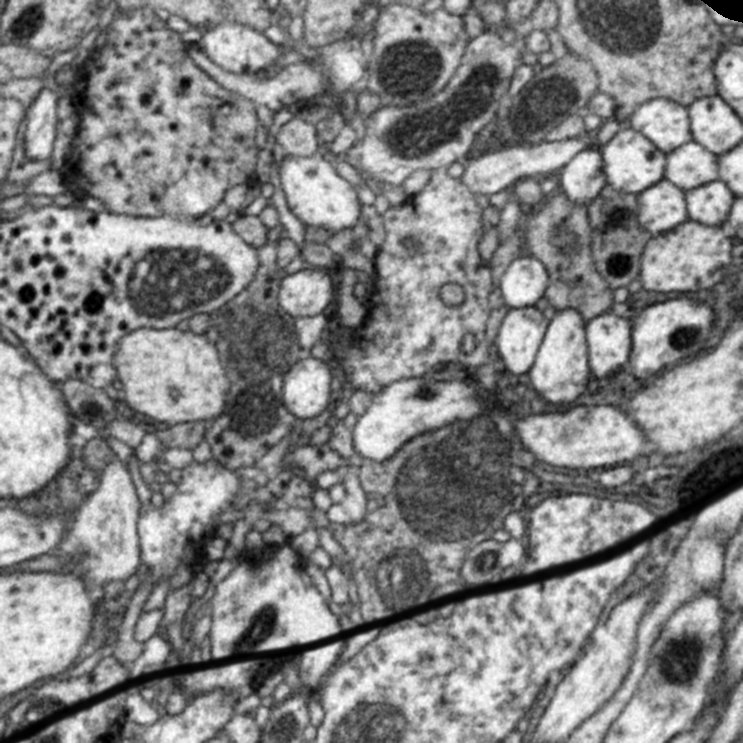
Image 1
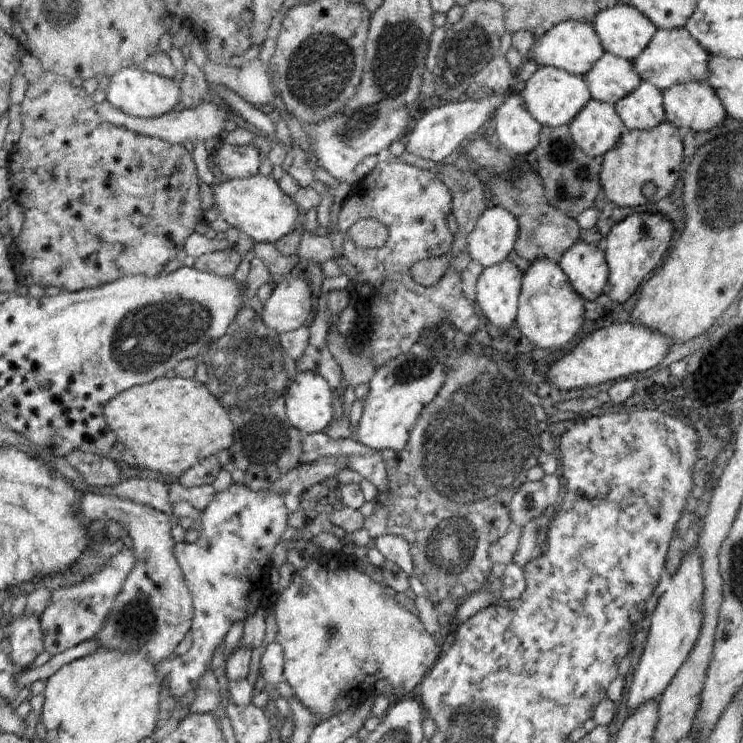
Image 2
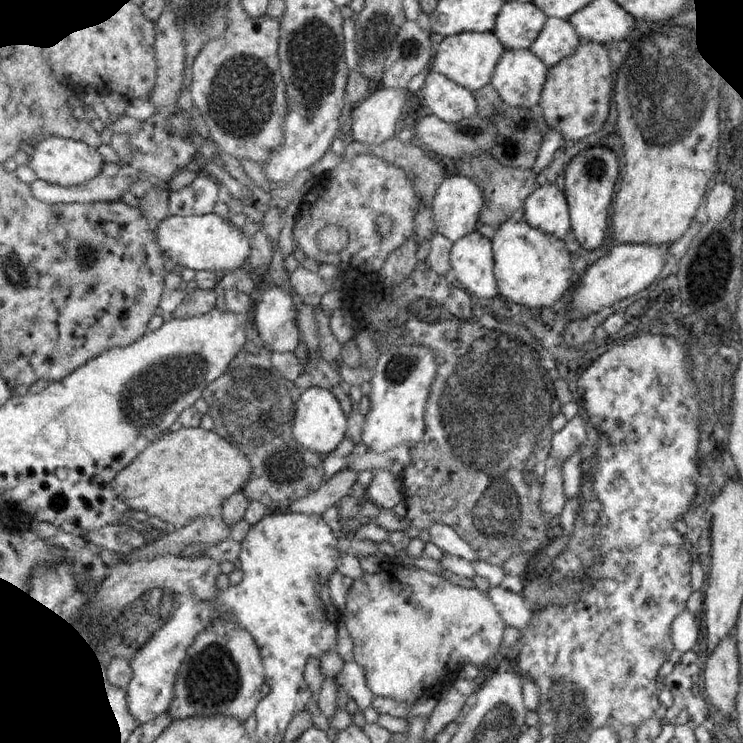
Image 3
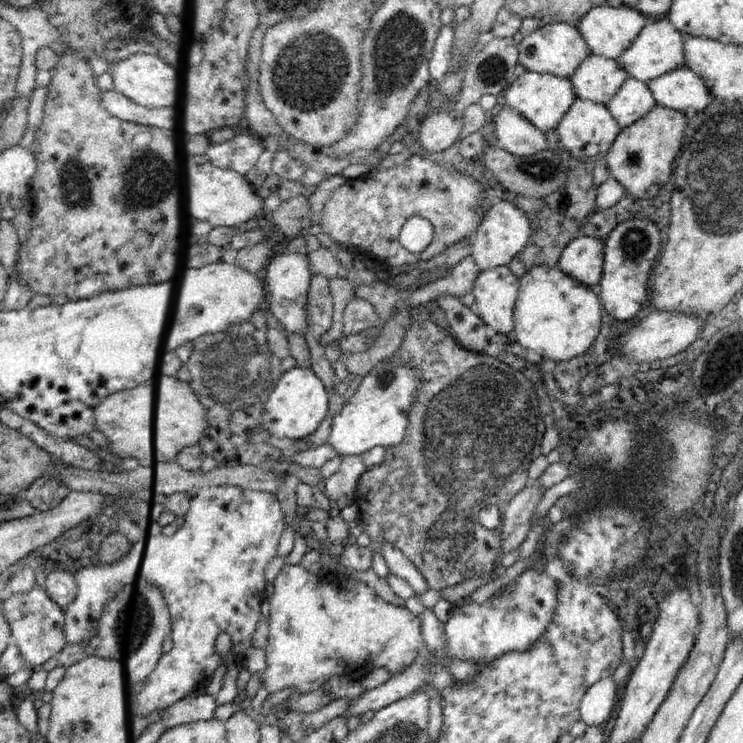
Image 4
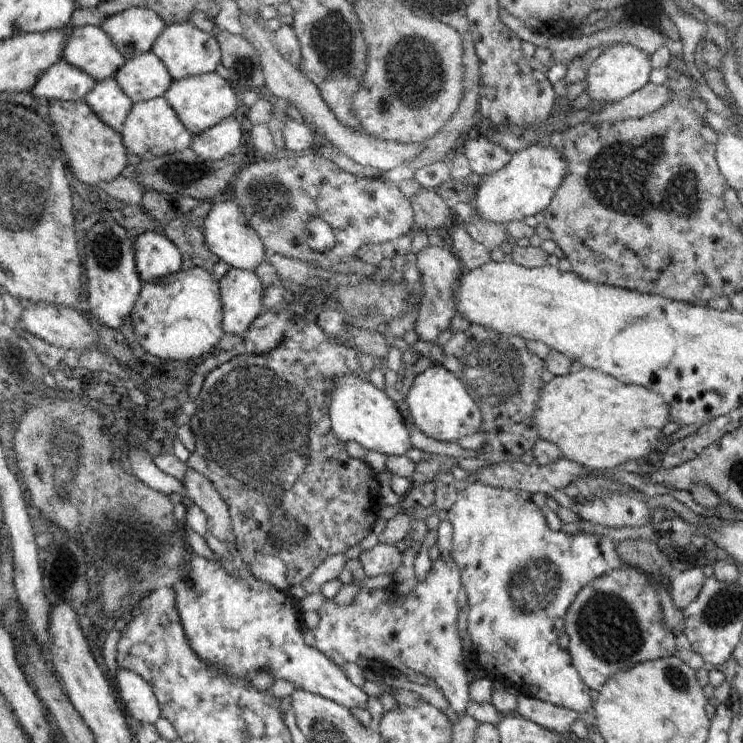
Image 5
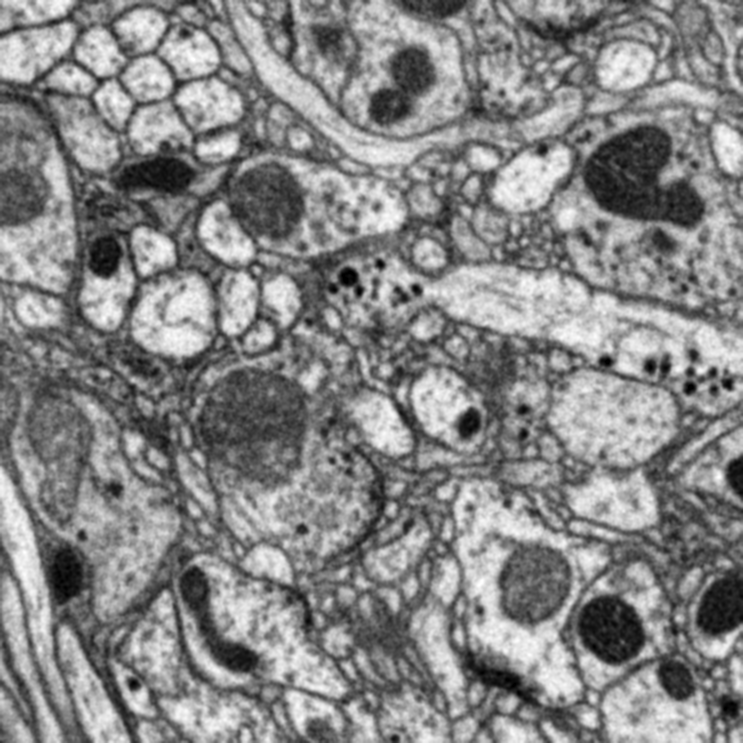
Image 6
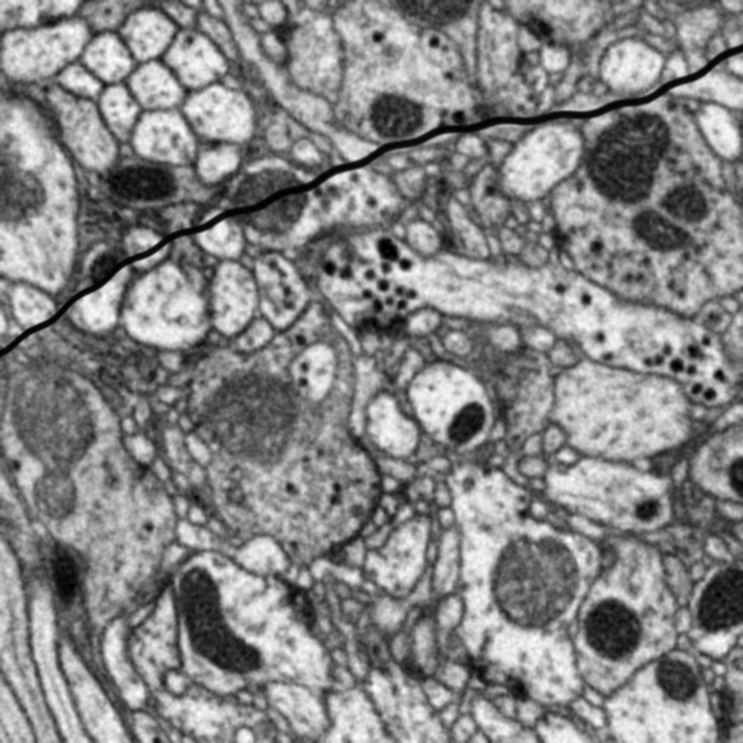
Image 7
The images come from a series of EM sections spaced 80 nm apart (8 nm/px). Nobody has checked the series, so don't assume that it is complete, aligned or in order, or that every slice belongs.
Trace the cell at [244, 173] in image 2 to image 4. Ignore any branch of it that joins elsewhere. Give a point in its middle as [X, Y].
[240, 156]

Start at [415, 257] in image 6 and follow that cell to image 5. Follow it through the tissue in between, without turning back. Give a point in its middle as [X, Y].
[438, 270]

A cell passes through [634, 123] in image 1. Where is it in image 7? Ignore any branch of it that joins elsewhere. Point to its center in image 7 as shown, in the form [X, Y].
[194, 60]

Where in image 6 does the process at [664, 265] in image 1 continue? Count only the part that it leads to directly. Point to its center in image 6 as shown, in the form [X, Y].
[94, 148]

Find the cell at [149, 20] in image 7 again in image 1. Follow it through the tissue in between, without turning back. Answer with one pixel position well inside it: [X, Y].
[716, 127]

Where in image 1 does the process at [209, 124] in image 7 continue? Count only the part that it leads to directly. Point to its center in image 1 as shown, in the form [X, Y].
[630, 164]

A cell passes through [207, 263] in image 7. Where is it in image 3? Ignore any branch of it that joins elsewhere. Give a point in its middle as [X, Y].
[506, 191]

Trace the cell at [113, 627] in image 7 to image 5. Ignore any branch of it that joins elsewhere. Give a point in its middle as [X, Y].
[135, 695]

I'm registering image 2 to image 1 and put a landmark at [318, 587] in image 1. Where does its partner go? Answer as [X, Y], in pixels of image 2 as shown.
[374, 584]

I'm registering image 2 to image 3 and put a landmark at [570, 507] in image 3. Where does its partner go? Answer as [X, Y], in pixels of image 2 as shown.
[526, 556]

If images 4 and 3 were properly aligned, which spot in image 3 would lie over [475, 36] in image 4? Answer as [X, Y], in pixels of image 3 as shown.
[384, 19]

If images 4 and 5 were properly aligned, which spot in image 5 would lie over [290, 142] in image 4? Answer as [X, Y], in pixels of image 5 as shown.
[437, 142]

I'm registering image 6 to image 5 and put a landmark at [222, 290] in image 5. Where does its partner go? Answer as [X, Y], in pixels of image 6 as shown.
[222, 290]

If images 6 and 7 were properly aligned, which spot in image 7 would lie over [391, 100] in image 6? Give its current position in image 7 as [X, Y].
[395, 109]

